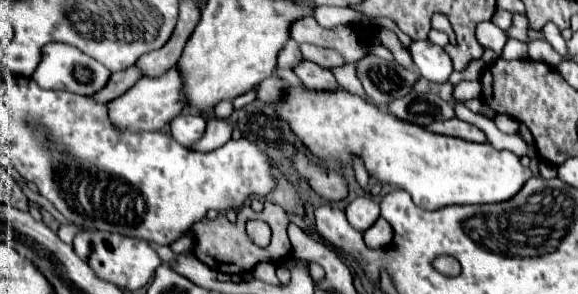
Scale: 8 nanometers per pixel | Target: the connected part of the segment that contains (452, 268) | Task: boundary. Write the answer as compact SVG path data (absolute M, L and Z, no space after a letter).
M439 257L439 259L435 259L435 269L437 271L441 271L441 273L445 273L445 275L457 275L459 273L459 263L453 259L453 257Z

